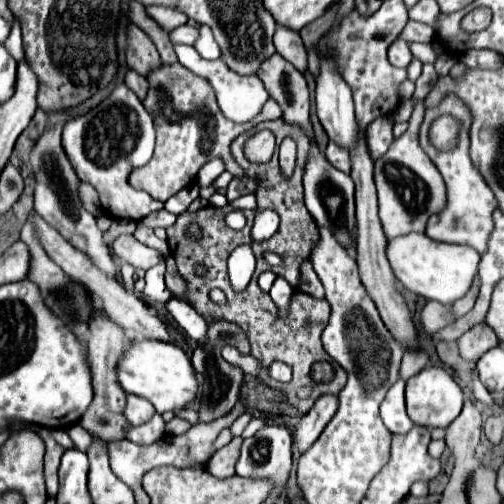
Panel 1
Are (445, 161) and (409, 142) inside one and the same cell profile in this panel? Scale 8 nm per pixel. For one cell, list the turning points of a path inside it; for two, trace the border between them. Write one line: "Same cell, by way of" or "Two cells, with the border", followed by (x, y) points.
Two cells, with the border (425, 233), (430, 217), (440, 214), (446, 204), (446, 186), (443, 177), (419, 144), (419, 130), (426, 108)

